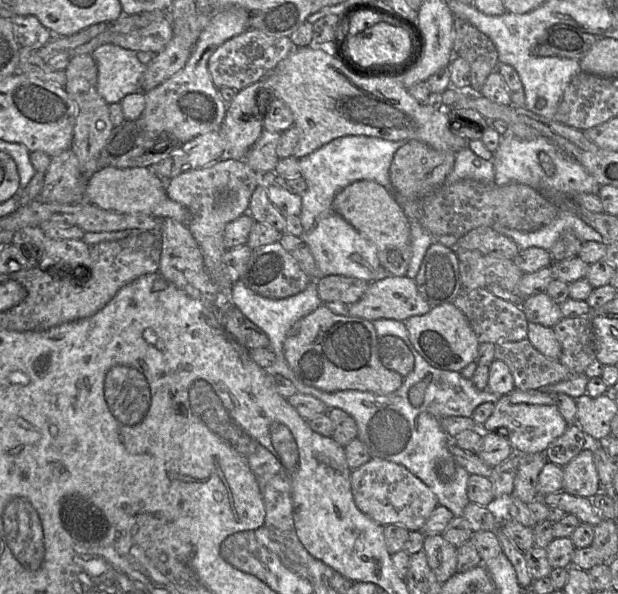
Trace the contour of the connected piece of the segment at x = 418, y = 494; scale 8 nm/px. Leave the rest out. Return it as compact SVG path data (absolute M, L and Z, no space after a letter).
M371 458L352 470L350 483L356 506L382 526L399 524L409 531L419 531L438 505L436 495L421 479L403 465L385 459Z

